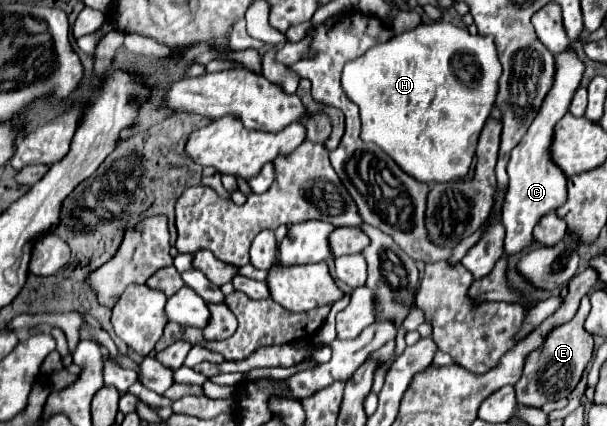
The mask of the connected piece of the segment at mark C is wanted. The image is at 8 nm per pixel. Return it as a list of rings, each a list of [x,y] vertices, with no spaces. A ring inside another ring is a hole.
[[[569,46],[565,52],[555,56],[555,84],[551,86],[547,98],[543,100],[543,106],[539,108],[539,114],[535,116],[531,128],[521,138],[521,142],[511,152],[511,160],[507,164],[509,174],[509,190],[503,204],[503,226],[507,228],[505,236],[505,252],[513,254],[523,250],[533,242],[533,226],[539,222],[541,216],[545,216],[551,210],[557,210],[567,200],[567,176],[555,162],[551,162],[551,138],[555,124],[567,114],[571,98],[575,90],[581,84],[585,72],[583,60],[575,54],[575,50]]]

